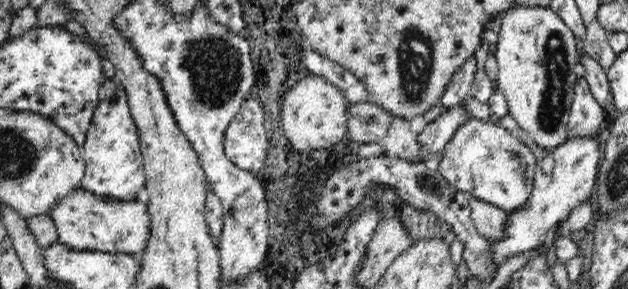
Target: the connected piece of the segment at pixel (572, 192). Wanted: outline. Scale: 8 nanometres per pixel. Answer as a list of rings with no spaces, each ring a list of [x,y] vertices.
[[[601,133],[586,135],[586,137],[572,137],[548,151],[554,157],[556,164],[554,172],[552,175],[542,175],[542,173],[534,175],[532,195],[528,203],[520,211],[509,213],[506,221],[507,237],[504,242],[491,244],[496,267],[499,267],[501,261],[510,254],[530,251],[542,245],[545,233],[550,227],[565,220],[581,203],[589,201],[597,186],[600,168],[600,135]]]

